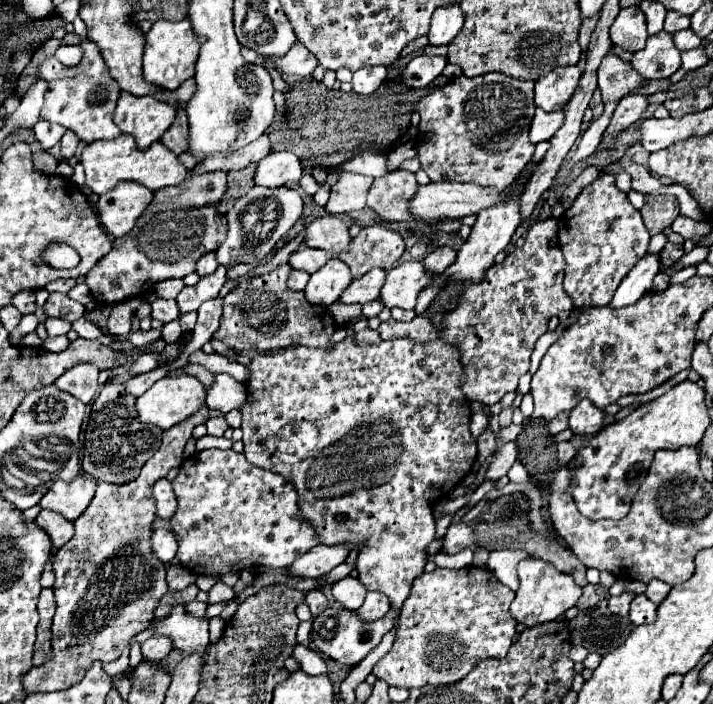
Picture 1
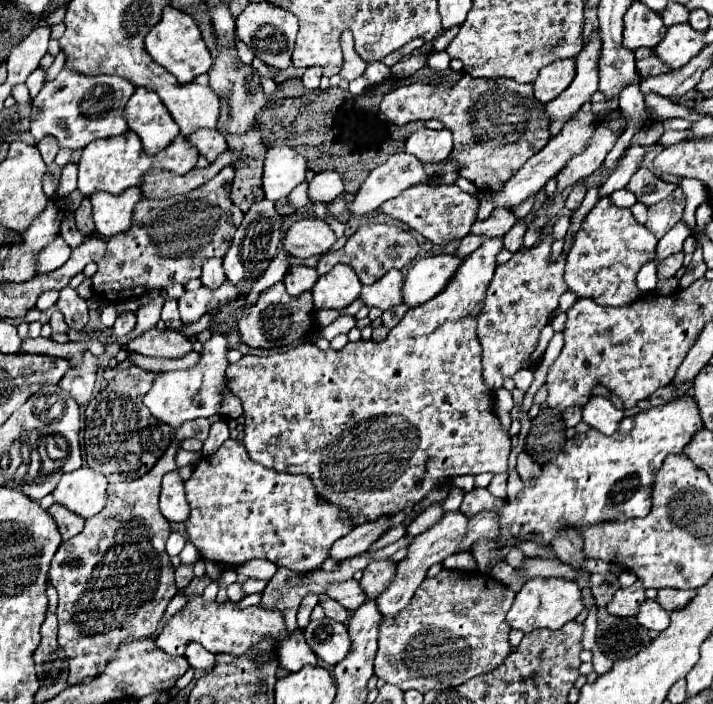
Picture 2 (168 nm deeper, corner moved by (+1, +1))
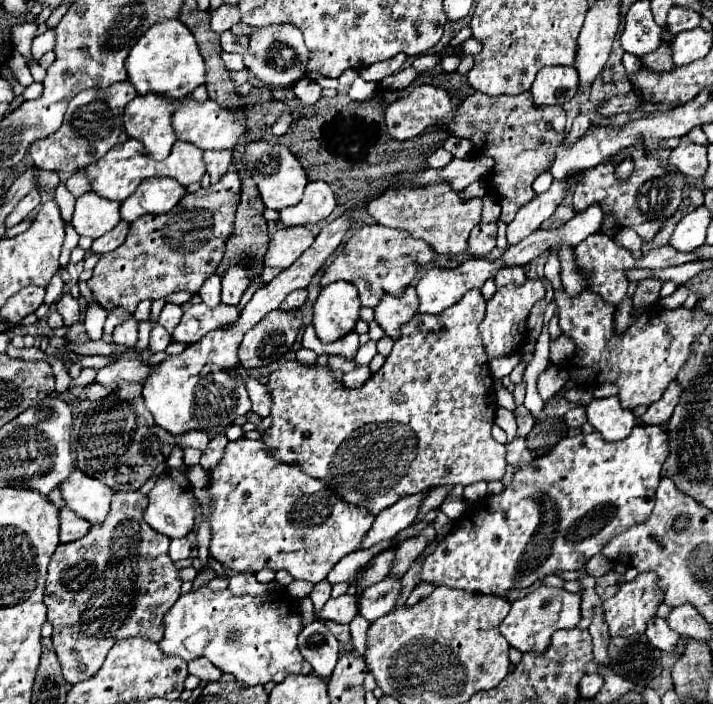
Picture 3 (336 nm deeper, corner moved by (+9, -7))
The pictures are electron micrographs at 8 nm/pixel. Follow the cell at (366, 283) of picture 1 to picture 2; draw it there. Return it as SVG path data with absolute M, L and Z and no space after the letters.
M390 270L382 276L380 282L374 282L370 286L364 284L358 300L364 302L370 308L378 306L382 310L388 310L392 306L402 304L400 286L402 286L402 272L400 270Z

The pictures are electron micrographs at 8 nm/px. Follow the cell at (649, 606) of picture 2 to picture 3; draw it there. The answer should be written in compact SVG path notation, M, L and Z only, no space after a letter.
M658 616L648 622L646 636L648 636L652 646L656 646L658 650L664 650L664 652L672 652L680 642L680 634L670 630L668 622L664 618L658 618Z

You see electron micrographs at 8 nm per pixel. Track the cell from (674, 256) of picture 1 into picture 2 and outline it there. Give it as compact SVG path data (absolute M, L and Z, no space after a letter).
M684 252L672 254L668 260L664 260L658 266L658 278L672 278L678 272L678 268L682 268L682 260L684 260Z

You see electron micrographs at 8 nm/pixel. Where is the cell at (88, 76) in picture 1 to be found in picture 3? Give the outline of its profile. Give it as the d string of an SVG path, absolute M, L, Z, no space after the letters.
M128 80L112 84L110 88L90 88L80 92L76 98L70 100L62 128L50 138L38 140L30 146L30 156L34 158L36 168L54 172L76 172L102 158L116 144L126 142L128 134L122 126L122 114L126 104L136 94L136 88L130 86Z

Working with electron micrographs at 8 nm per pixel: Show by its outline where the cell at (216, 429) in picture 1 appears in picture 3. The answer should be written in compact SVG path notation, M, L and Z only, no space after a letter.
M220 434L220 436L216 436L216 438L210 440L208 448L202 452L202 458L200 458L200 466L206 472L210 472L222 460L222 454L224 454L226 444L228 444L228 438L224 434Z

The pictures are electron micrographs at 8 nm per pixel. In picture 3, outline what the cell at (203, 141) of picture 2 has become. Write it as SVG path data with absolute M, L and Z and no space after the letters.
M206 150L204 152L204 162L206 162L208 174L212 178L212 184L216 184L230 170L230 166L234 164L234 154L230 150L222 150L222 152Z

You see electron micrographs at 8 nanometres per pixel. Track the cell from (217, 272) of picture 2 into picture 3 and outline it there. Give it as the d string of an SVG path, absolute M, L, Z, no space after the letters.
M210 276L206 282L204 282L204 286L200 288L200 292L198 292L198 296L202 298L202 302L206 304L206 306L210 306L210 308L214 308L214 306L218 306L220 304L220 290L222 290L222 284L220 284L220 276Z

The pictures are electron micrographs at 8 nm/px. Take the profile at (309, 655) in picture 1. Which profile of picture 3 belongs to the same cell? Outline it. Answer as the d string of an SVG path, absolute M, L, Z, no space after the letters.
M198 588L188 594L182 594L176 604L166 612L164 616L166 632L160 642L160 650L164 654L174 654L184 658L186 662L194 658L208 658L214 666L218 666L222 672L230 672L236 676L236 680L244 682L246 686L258 686L258 684L268 684L268 682L282 682L290 674L310 674L312 666L302 658L296 638L300 630L304 628L302 618L300 618L300 608L298 600L290 598L286 590L272 590L264 592L262 596L234 596L228 588L222 592L214 592L210 588Z

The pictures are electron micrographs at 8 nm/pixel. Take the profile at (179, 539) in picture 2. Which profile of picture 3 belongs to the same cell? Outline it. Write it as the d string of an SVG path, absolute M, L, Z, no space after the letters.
M188 538L172 540L172 542L170 542L170 558L172 558L172 560L188 558L190 552L192 552L192 548L194 548L194 544L192 544Z

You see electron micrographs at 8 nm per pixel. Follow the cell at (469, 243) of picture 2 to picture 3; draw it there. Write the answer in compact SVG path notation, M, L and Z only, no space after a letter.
M496 222L490 224L478 224L472 234L470 234L470 248L468 252L472 256L486 256L490 254L490 250L496 246L496 236L498 236L498 228Z

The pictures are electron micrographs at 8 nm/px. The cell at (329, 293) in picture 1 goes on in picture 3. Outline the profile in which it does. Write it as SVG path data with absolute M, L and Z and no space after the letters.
M332 282L322 288L314 304L314 328L322 342L336 342L354 332L360 320L358 290L350 282Z

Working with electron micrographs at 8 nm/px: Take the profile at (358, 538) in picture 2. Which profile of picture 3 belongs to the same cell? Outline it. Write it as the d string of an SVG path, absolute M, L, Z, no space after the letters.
M428 490L418 492L418 494L410 496L410 498L402 498L402 500L396 502L394 506L386 508L384 512L380 512L380 514L376 516L376 522L374 522L372 530L370 530L368 536L364 538L362 548L370 548L372 544L382 542L382 540L386 540L386 538L392 538L392 536L398 534L400 530L412 526L418 510L420 510L420 506L422 506L422 502L424 502L424 498L426 498L426 492L428 492Z

